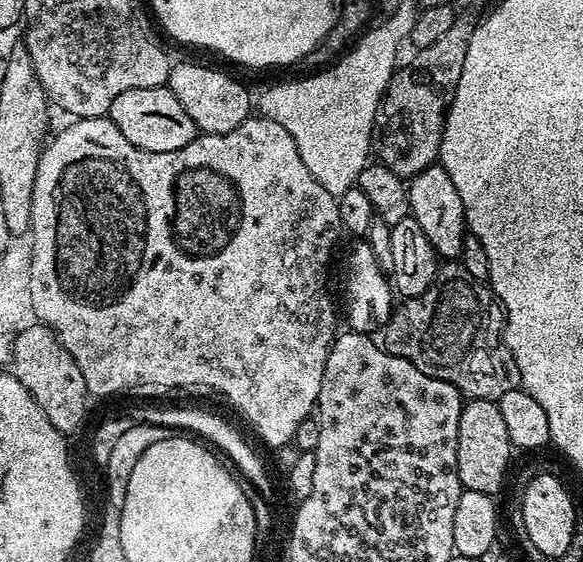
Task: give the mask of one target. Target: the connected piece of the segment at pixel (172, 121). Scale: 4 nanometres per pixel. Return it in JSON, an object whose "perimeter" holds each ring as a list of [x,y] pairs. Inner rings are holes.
{"perimeter":[[[166,86],[132,88],[132,92],[116,96],[108,116],[116,128],[124,132],[127,140],[132,140],[136,148],[144,148],[148,152],[176,152],[176,148],[184,148],[184,144],[191,142],[199,133],[188,112],[184,112],[180,100],[176,100]]]}

